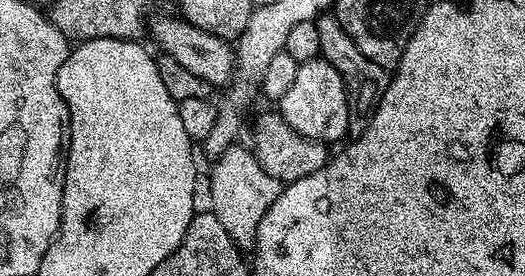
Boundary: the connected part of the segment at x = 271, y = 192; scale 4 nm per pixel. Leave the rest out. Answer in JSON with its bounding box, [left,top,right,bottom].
[210,144,283,248]

